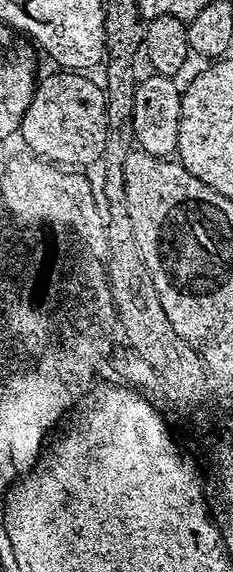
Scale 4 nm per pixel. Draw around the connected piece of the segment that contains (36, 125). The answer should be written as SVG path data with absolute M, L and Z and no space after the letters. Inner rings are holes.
M56 72L50 78L36 83L33 99L21 118L19 138L34 150L38 159L51 162L61 168L85 168L100 159L105 138L105 91L92 82L92 77L81 72Z

